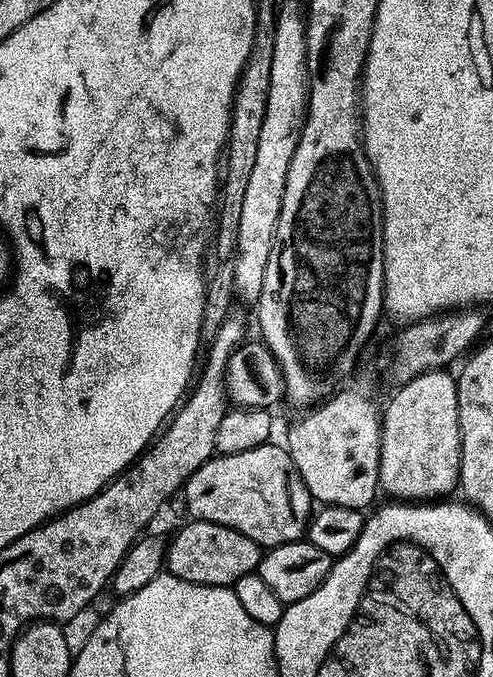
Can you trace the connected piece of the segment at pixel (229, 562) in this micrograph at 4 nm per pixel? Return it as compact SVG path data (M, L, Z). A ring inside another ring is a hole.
M193 519L192 524L180 528L166 544L166 568L171 575L195 584L213 584L219 588L235 585L238 578L256 572L260 566L262 549L246 534L230 526Z

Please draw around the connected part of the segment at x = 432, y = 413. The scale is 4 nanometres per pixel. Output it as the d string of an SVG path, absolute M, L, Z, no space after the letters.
M437 370L435 372L424 372L418 378L399 385L395 389L388 408L383 409L382 425L380 427L380 488L385 497L396 502L436 502L441 498L448 498L453 491L457 491L460 482L460 423L458 422L458 394L456 393L456 376L448 370Z

